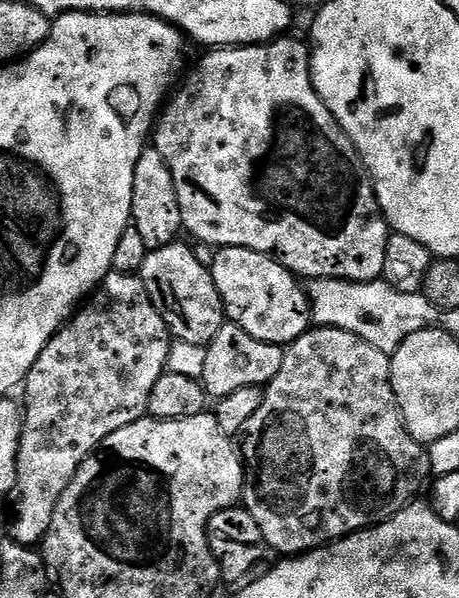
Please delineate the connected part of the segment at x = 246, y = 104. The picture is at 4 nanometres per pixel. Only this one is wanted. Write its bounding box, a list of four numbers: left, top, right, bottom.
[152,37,392,283]

